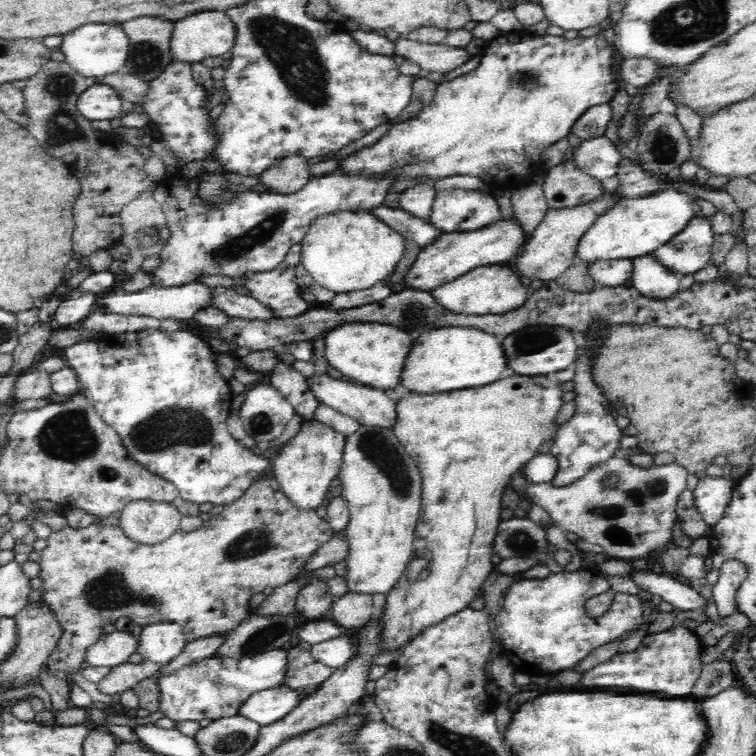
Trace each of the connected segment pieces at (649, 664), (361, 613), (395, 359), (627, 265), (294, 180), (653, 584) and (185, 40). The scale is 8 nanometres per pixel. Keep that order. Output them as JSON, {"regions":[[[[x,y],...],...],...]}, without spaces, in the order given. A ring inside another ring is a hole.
{"regions":[[[[682,626],[673,627],[661,633],[647,634],[640,646],[628,654],[612,656],[608,662],[594,666],[584,672],[580,686],[586,688],[628,688],[632,692],[646,692],[654,696],[674,698],[674,696],[691,695],[693,686],[701,675],[703,666],[700,653],[704,645],[696,637],[695,631]]],[[[348,591],[332,603],[333,622],[344,628],[360,628],[372,619],[372,610],[372,595]]],[[[352,322],[335,326],[322,335],[329,365],[355,382],[375,389],[394,390],[401,382],[401,372],[412,348],[412,336],[398,327],[375,322]]],[[[633,259],[594,260],[587,267],[596,286],[622,286],[632,279]]],[[[290,154],[262,172],[258,176],[259,182],[263,189],[272,193],[298,192],[311,179],[309,168],[312,162],[301,154]]],[[[633,569],[629,577],[641,590],[656,594],[662,600],[670,602],[674,606],[674,610],[704,610],[708,606],[705,598],[700,596],[694,588],[684,585],[669,574]]],[[[223,11],[198,12],[183,17],[174,24],[171,34],[171,63],[196,64],[202,63],[208,56],[222,56],[235,46],[235,25],[231,23]]]]}

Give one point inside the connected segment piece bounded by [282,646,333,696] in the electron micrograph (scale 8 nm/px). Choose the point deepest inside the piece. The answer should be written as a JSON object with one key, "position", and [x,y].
{"position":[305,673]}

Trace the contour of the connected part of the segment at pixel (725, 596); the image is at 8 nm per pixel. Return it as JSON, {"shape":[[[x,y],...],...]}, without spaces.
{"shape":[[[736,560],[724,562],[720,567],[718,580],[712,585],[712,594],[721,617],[728,617],[737,610],[735,599],[738,588],[747,576],[747,569]]]}

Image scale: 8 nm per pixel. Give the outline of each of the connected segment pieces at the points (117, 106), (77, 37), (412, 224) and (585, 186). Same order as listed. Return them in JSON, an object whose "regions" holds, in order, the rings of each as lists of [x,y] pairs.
{"regions":[[[[95,82],[80,94],[78,111],[88,120],[118,121],[122,112],[122,99],[118,91],[107,84]]],[[[92,22],[64,34],[58,49],[64,53],[65,62],[74,71],[84,77],[96,79],[111,73],[128,73],[126,62],[129,45],[129,37],[121,25]]],[[[382,205],[370,211],[376,213],[378,218],[385,221],[390,228],[397,230],[405,238],[413,240],[420,248],[432,244],[442,234],[441,230],[437,230],[430,220],[416,218],[413,214],[400,208],[393,209]]],[[[574,159],[546,169],[541,185],[550,209],[584,206],[605,192],[600,180],[575,166]]]]}

